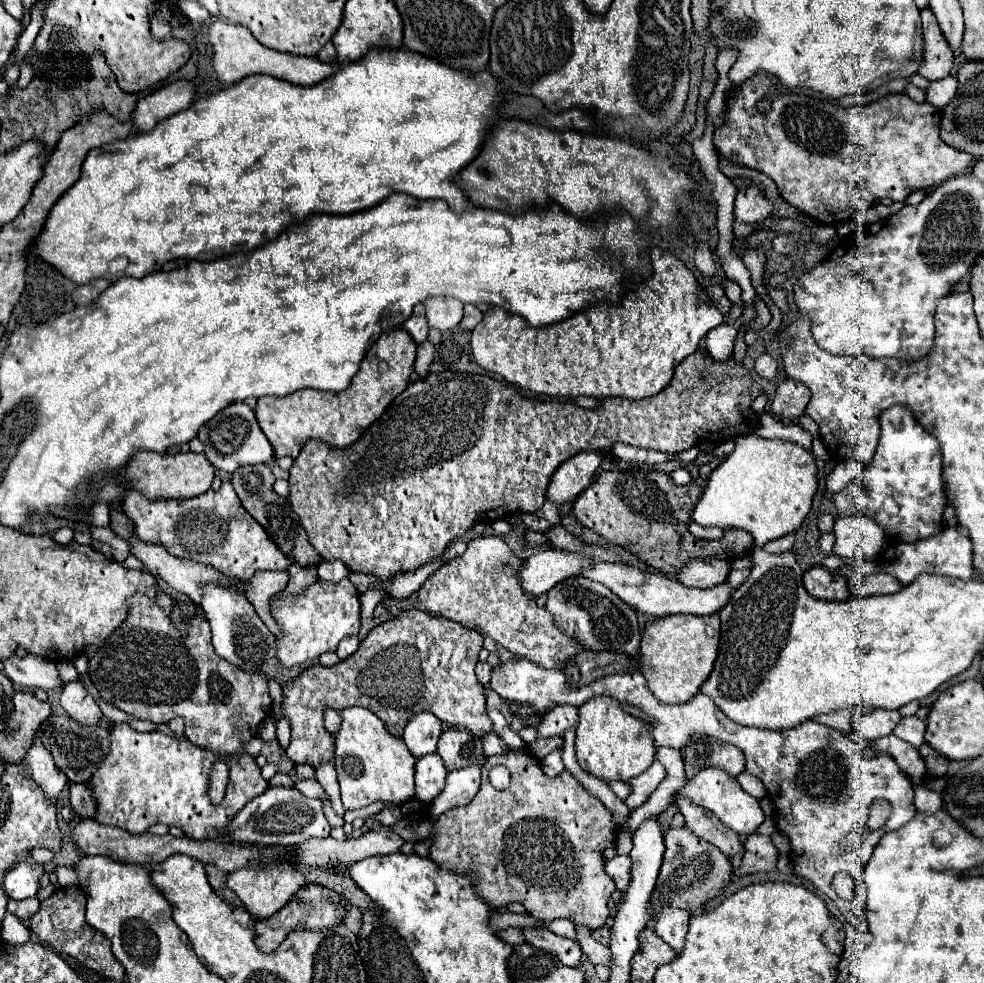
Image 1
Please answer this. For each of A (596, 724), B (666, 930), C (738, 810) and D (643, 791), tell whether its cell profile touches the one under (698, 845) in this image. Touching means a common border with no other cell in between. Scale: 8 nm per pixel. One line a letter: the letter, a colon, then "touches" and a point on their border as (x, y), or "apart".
A: apart
B: touches (672, 907)
C: apart
D: apart

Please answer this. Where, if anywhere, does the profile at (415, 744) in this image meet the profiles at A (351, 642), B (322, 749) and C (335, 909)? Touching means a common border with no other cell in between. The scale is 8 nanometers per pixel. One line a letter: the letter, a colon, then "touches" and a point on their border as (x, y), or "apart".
A: apart
B: touches (419, 713)
C: apart

